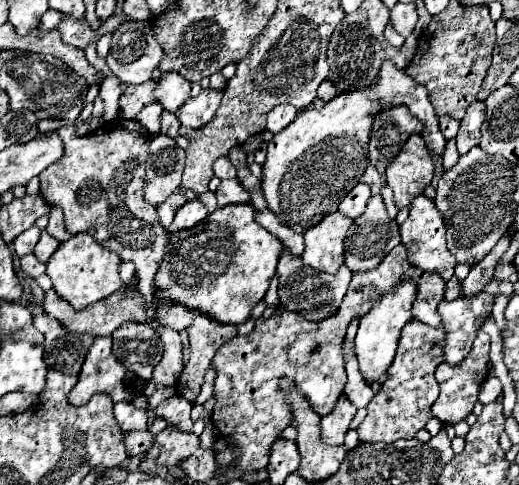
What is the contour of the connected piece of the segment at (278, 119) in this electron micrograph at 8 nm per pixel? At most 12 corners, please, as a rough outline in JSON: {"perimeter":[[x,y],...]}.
{"perimeter":[[278,105],[267,114],[266,129],[276,131],[288,127],[298,111]]}

